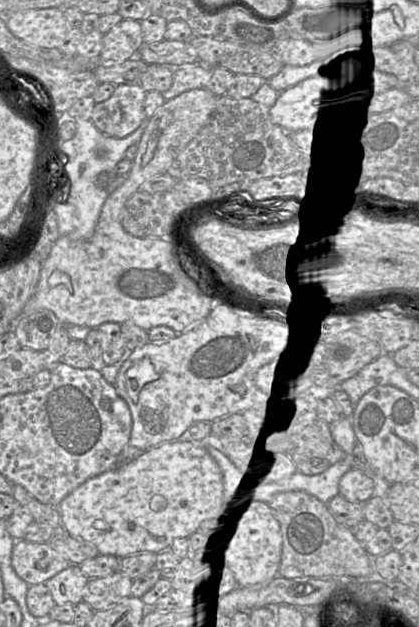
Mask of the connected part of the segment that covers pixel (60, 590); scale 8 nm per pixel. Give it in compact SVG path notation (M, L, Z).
M71 564L48 579L45 584L49 588L55 604L75 605L83 600L88 580L90 578L82 572L79 565Z

